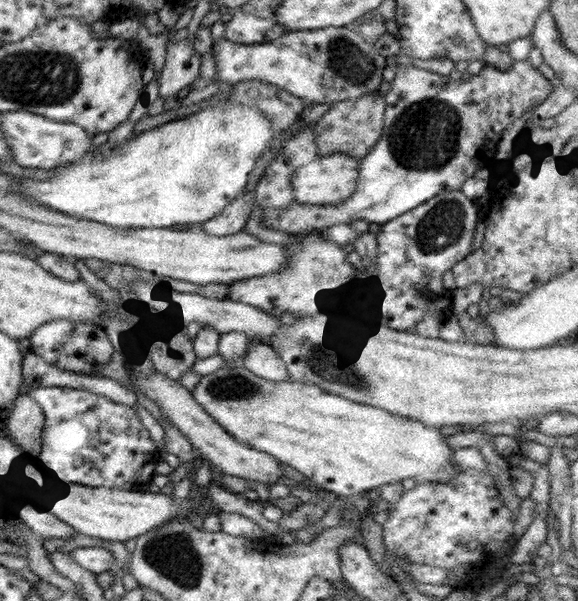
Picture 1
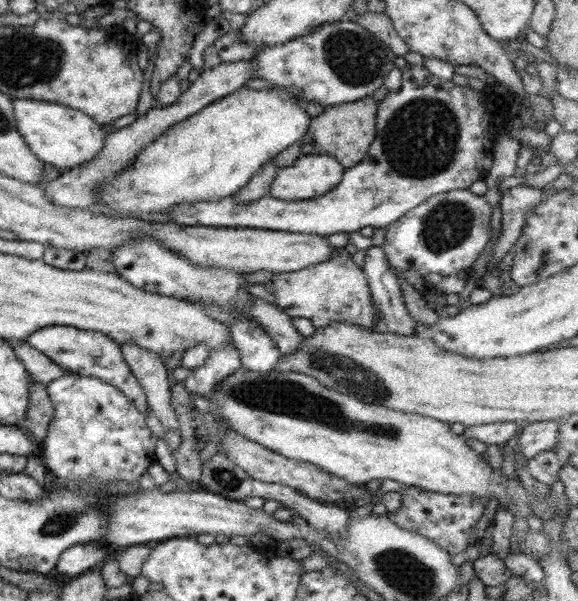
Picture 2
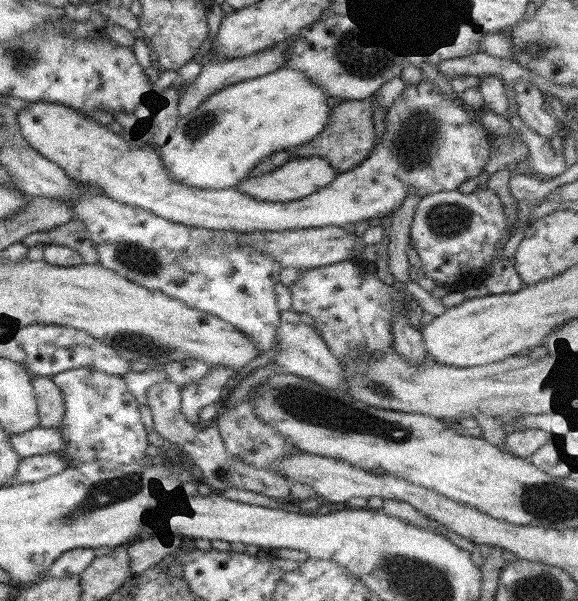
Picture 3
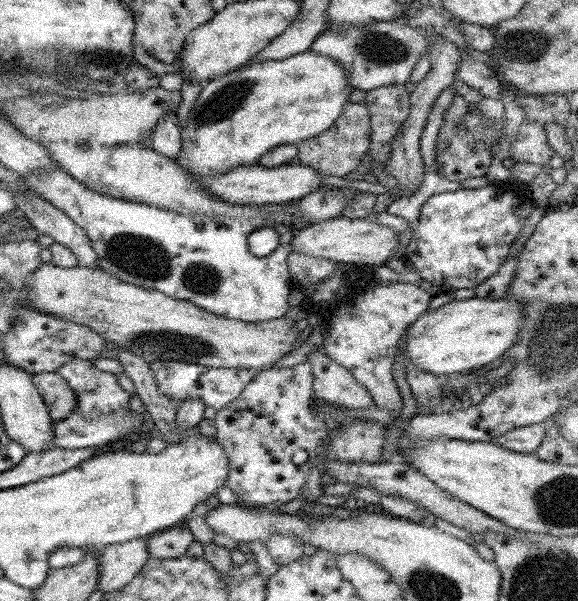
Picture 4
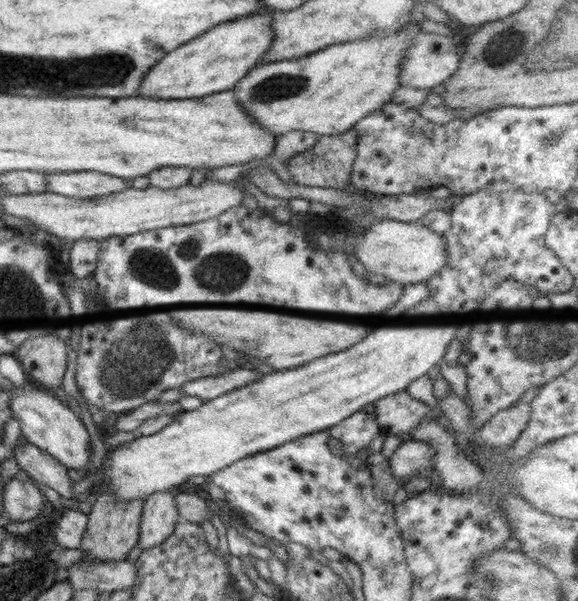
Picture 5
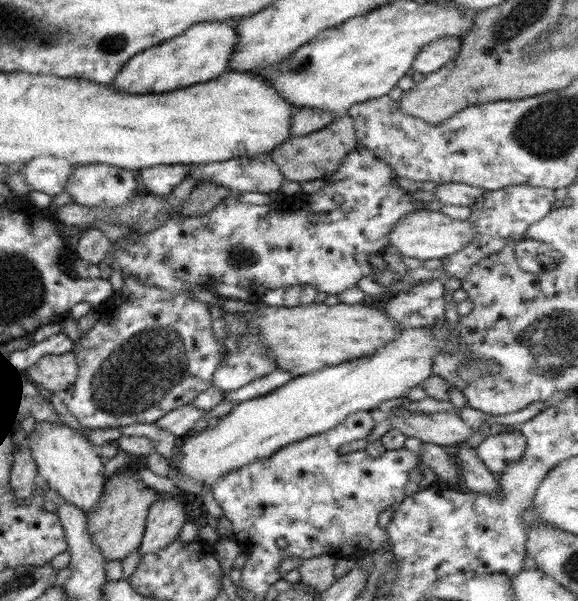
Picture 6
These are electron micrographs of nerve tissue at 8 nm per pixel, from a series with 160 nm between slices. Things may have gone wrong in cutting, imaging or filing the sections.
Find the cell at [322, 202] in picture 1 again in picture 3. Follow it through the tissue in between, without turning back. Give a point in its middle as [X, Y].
[299, 178]

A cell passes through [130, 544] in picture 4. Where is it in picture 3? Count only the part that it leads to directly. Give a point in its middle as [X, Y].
[105, 575]

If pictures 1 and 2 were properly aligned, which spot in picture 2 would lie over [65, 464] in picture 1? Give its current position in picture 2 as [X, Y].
[68, 461]

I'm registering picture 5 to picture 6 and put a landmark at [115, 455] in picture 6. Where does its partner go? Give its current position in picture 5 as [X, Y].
[115, 439]

